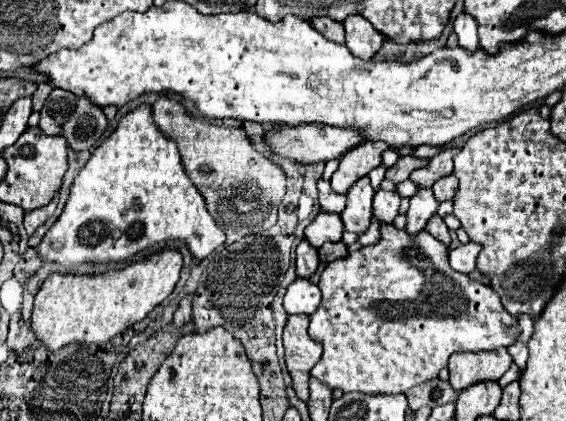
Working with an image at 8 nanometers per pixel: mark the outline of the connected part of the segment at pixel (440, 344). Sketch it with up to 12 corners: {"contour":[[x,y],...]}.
{"contour":[[384,223],[326,265],[312,377],[404,393],[520,327],[448,247]]}

